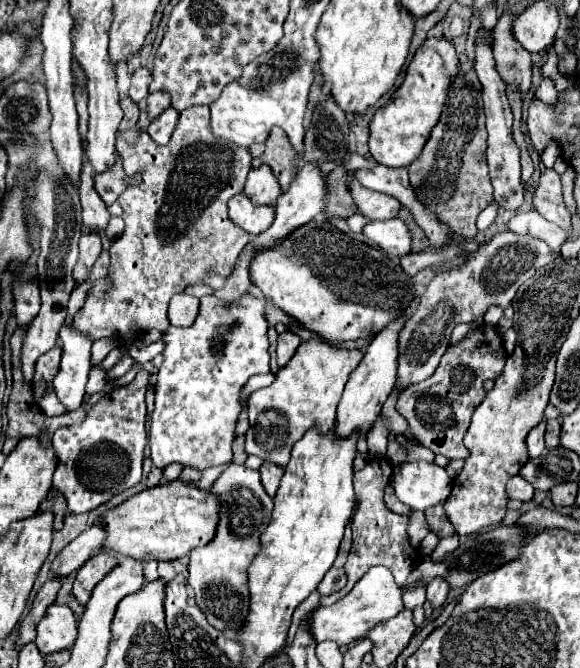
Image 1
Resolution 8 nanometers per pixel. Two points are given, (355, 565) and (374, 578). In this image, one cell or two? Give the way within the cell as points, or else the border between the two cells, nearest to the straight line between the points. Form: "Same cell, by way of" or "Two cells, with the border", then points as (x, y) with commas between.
Two cells, with the border (320, 606), (331, 606), (344, 596), (347, 596), (350, 590), (360, 581), (360, 578), (370, 568), (377, 565), (389, 568), (395, 581), (403, 588)

